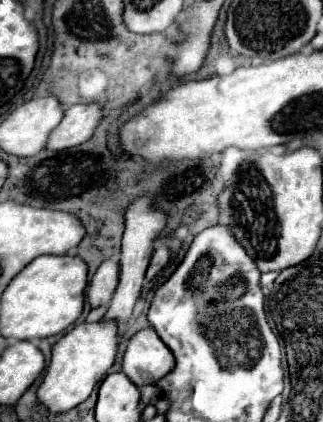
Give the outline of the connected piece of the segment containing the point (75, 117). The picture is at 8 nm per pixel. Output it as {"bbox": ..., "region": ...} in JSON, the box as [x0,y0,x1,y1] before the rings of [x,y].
{"bbox":[48,103,104,151],"region":[[[80,103],[66,109],[64,121],[52,131],[48,141],[50,151],[70,149],[92,139],[96,127],[100,125],[104,111],[98,103]]]}

